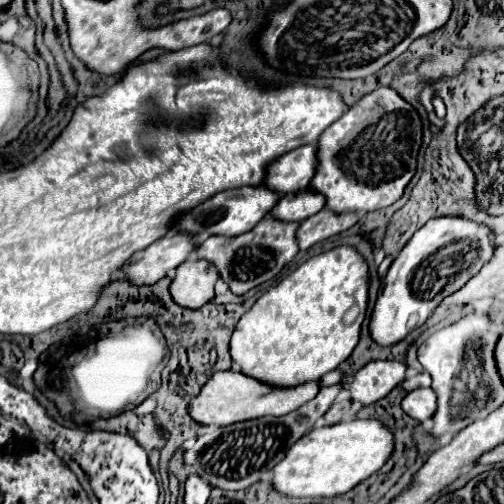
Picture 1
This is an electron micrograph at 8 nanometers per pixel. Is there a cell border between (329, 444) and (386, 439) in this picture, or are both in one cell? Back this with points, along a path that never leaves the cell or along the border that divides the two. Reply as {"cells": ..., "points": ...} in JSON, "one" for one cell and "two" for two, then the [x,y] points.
{"cells":"one","points":[[370,448]]}

